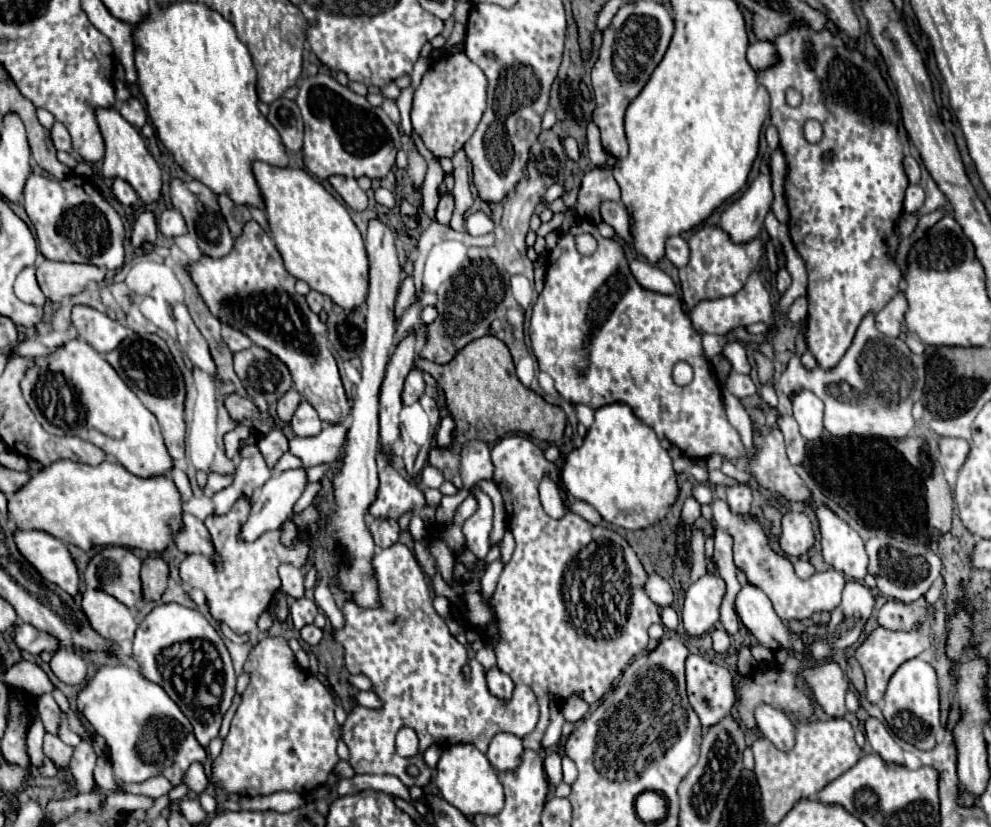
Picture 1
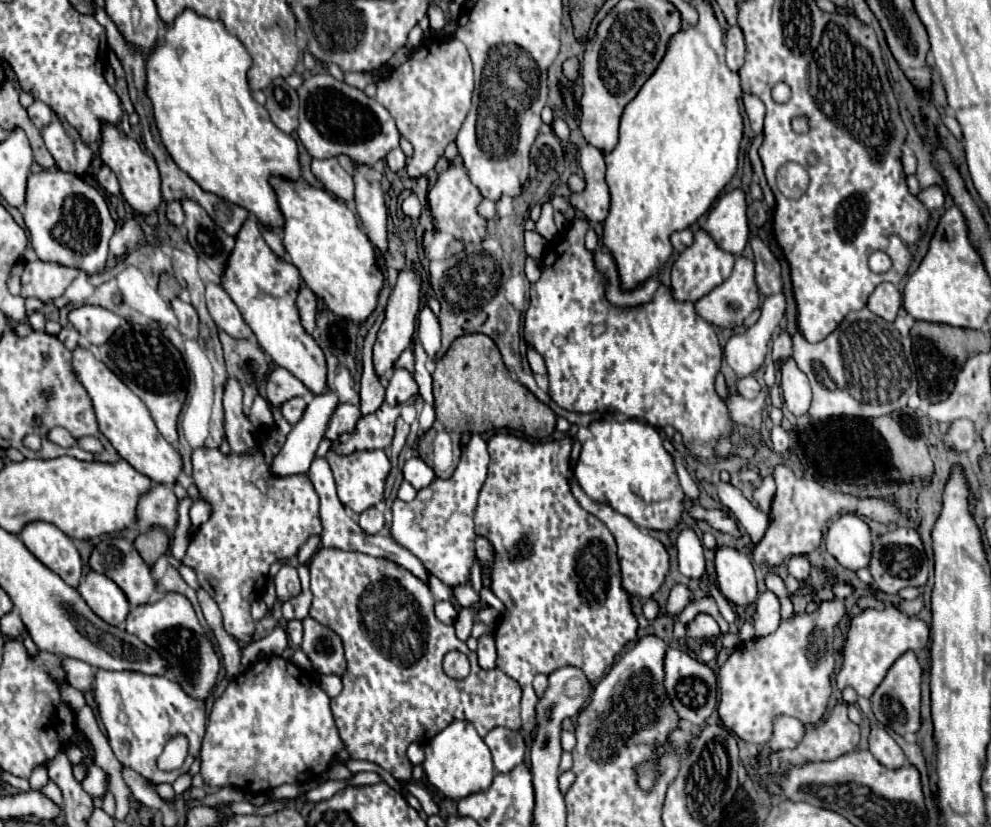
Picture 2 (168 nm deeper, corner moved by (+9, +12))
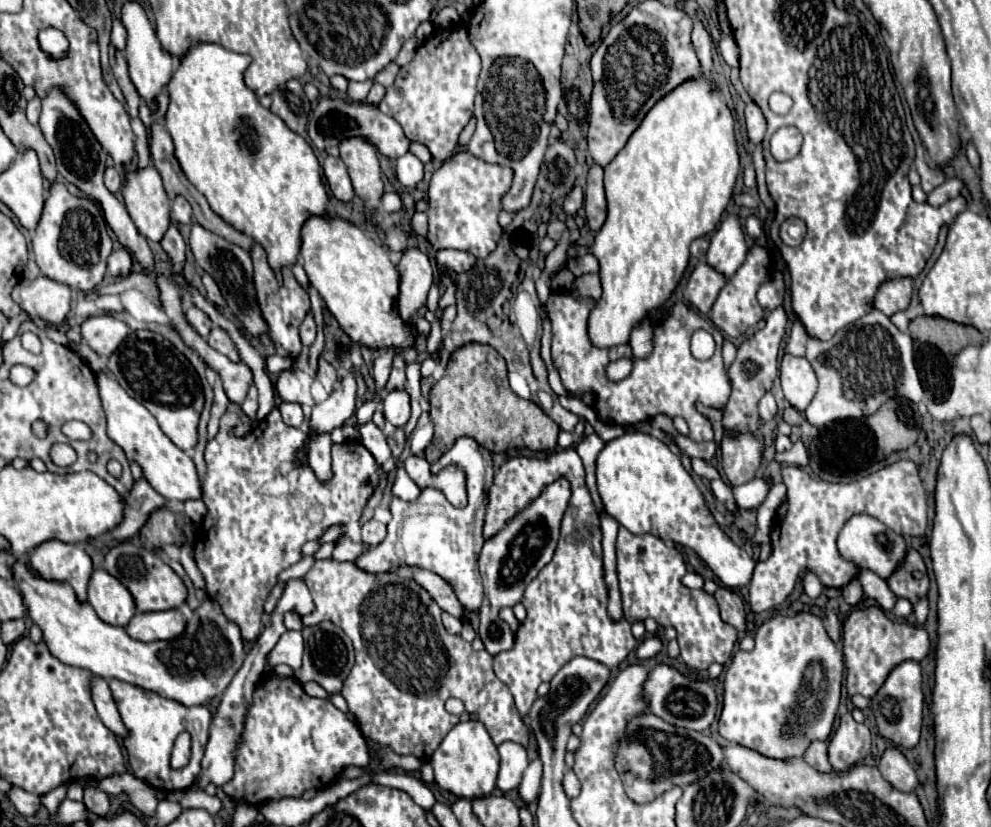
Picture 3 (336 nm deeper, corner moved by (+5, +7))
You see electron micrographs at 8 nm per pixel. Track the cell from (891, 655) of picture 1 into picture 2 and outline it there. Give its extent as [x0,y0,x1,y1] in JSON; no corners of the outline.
[835,606,929,698]

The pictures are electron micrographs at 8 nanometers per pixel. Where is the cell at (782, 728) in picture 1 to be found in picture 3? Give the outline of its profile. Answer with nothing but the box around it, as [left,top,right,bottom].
[805,741,835,773]

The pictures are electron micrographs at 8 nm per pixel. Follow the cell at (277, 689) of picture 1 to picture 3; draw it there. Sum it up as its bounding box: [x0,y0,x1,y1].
[223,673,371,807]

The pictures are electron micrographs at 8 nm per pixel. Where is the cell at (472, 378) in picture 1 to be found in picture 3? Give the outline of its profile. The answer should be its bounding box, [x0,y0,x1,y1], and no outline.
[425,343,557,463]

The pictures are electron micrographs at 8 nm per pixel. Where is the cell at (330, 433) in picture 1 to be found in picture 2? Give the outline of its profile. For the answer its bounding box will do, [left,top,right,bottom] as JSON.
[325,404,359,440]

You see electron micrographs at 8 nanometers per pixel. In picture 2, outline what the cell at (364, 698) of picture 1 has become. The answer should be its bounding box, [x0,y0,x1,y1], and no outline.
[319,676,341,698]

